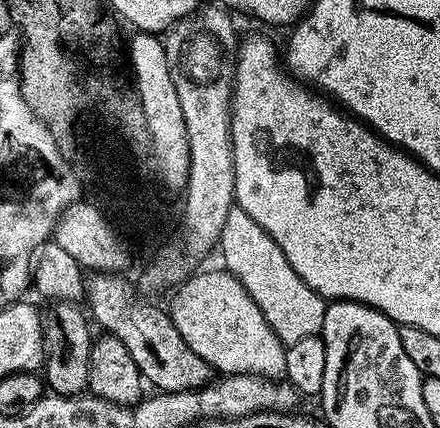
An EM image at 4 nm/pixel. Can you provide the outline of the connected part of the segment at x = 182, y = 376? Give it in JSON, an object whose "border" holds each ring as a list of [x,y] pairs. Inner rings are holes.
{"border":[[[91,273],[85,279],[85,307],[90,318],[103,326],[102,330],[109,335],[115,335],[129,349],[129,357],[137,361],[137,369],[143,374],[144,380],[151,383],[156,392],[170,393],[176,395],[182,391],[195,391],[199,387],[204,387],[206,383],[212,382],[212,367],[202,360],[197,353],[193,353],[189,345],[186,344],[185,337],[174,327],[170,314],[159,307],[154,307],[151,303],[145,303],[138,299],[136,288],[131,287],[123,280],[124,276],[119,273]]]}

